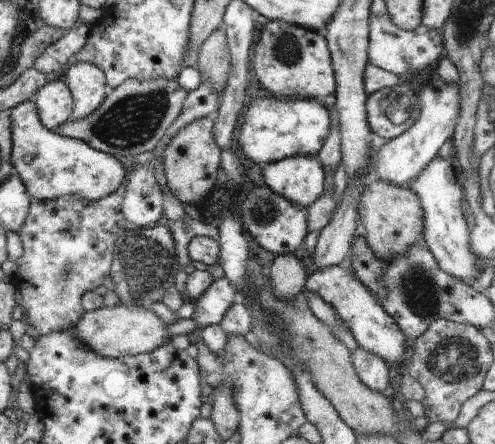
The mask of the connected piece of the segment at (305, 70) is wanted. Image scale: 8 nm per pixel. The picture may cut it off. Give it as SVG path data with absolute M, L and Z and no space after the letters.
M282 20L268 21L260 30L260 36L250 61L256 83L271 92L274 97L287 99L318 99L335 94L334 80L328 47L322 33L310 31Z

